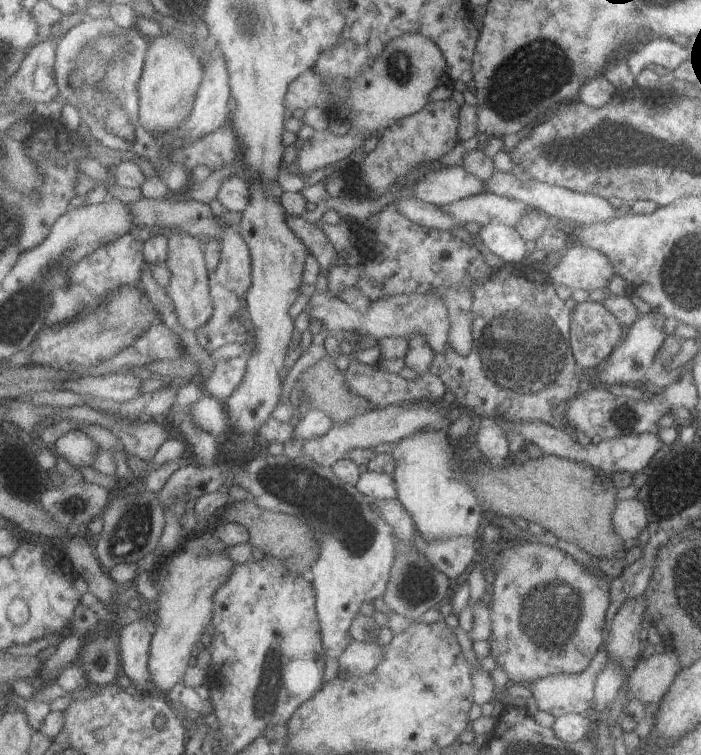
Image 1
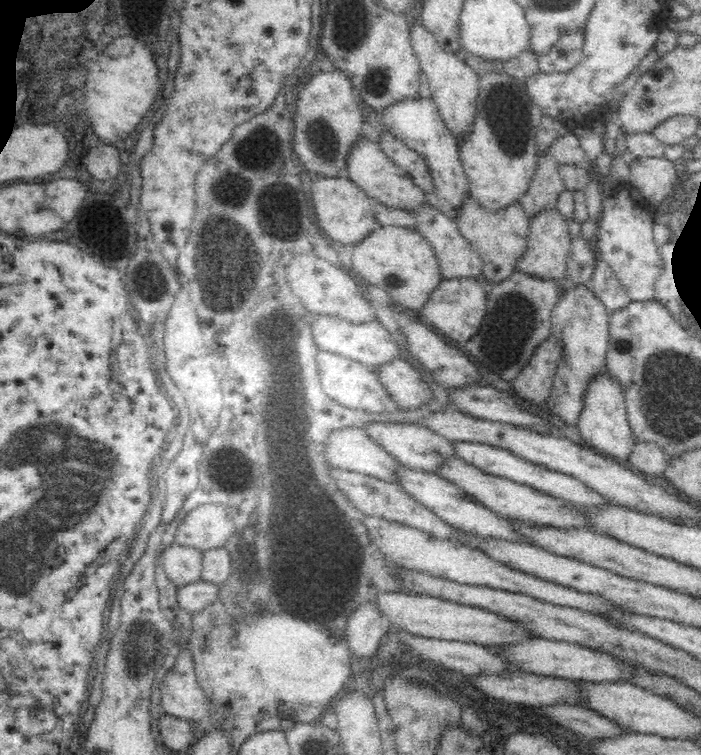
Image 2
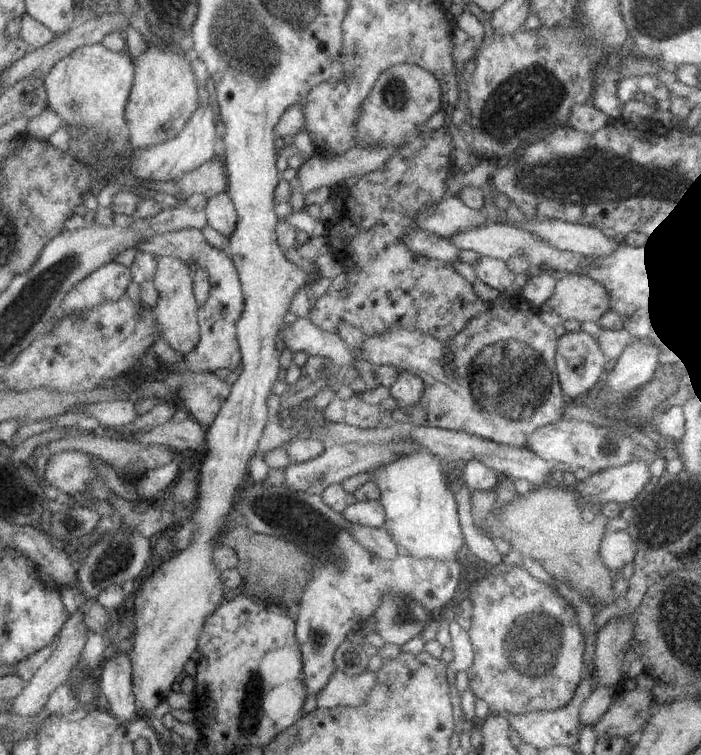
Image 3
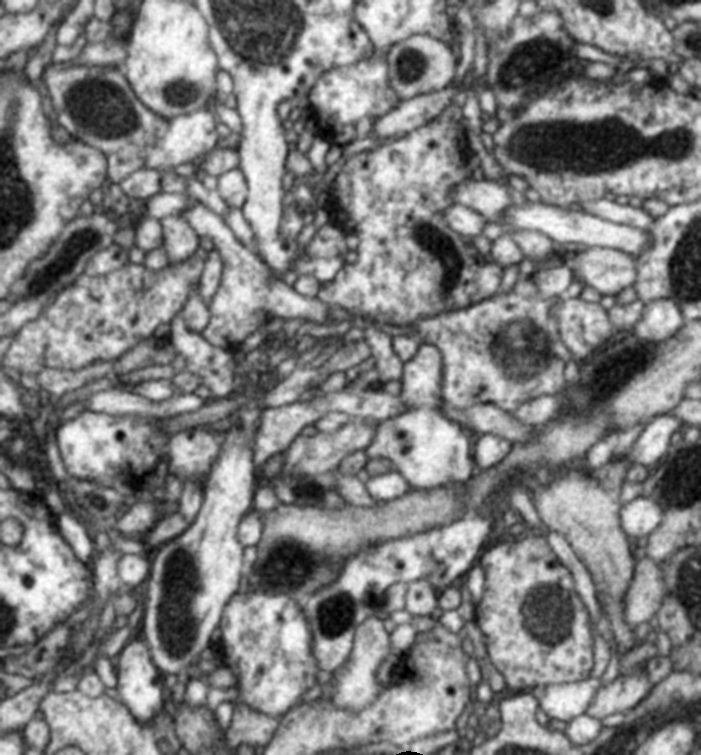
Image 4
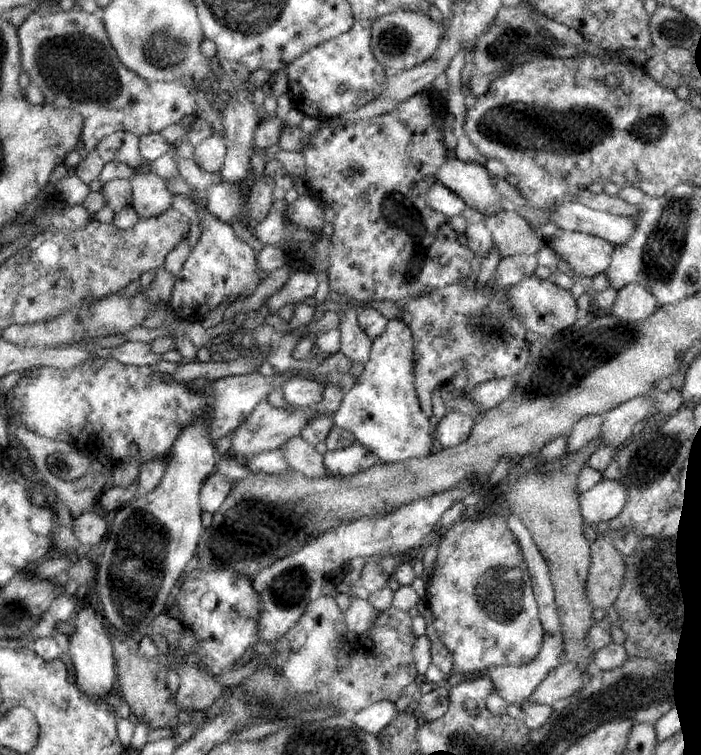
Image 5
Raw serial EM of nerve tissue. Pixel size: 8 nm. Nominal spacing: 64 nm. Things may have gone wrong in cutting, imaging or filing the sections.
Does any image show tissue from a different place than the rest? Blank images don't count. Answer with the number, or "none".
2

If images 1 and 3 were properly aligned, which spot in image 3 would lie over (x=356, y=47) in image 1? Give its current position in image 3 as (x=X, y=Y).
(x=349, y=74)

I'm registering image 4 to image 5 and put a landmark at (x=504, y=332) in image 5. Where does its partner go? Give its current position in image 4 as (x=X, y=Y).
(x=538, y=351)

